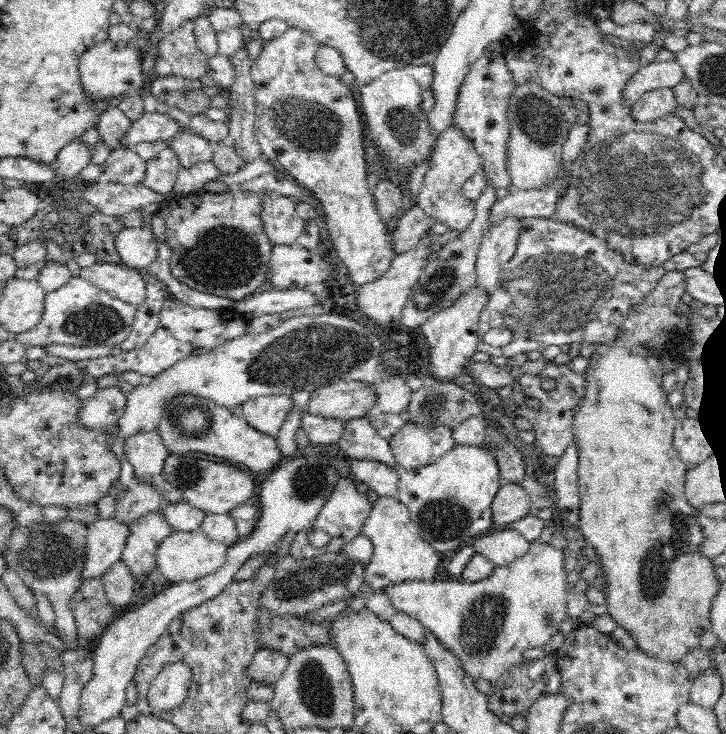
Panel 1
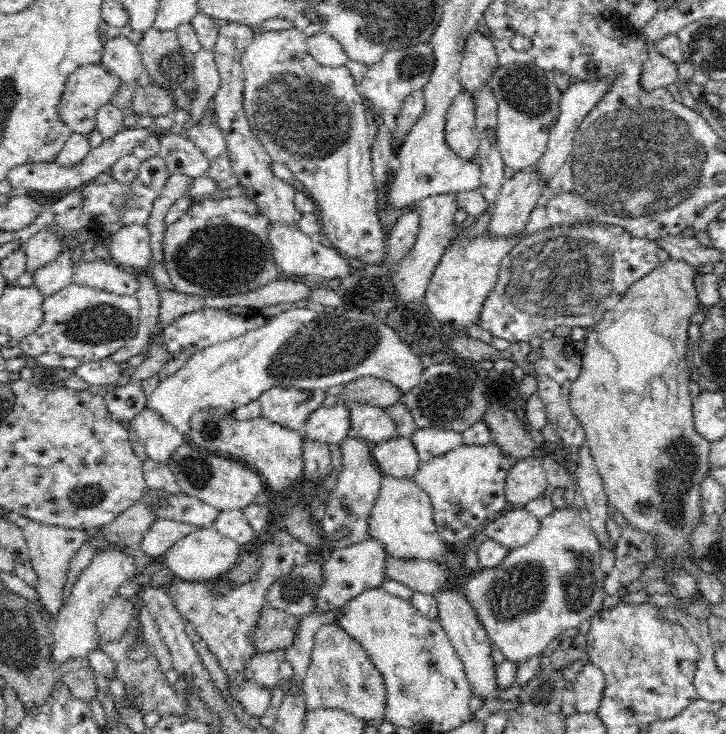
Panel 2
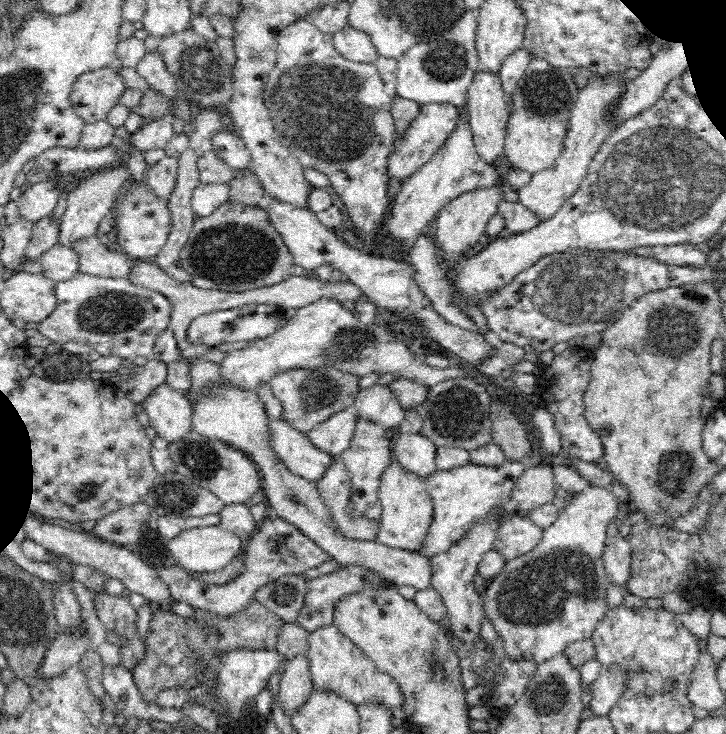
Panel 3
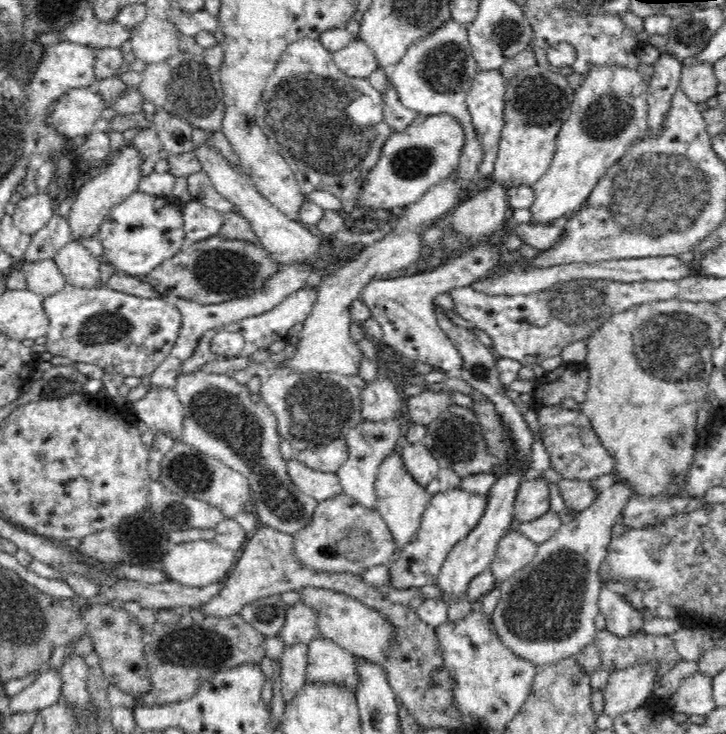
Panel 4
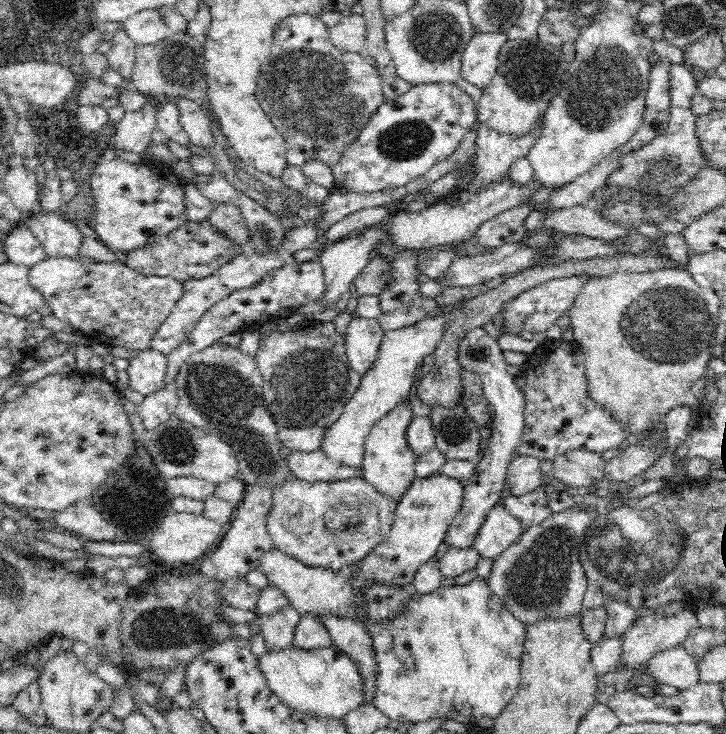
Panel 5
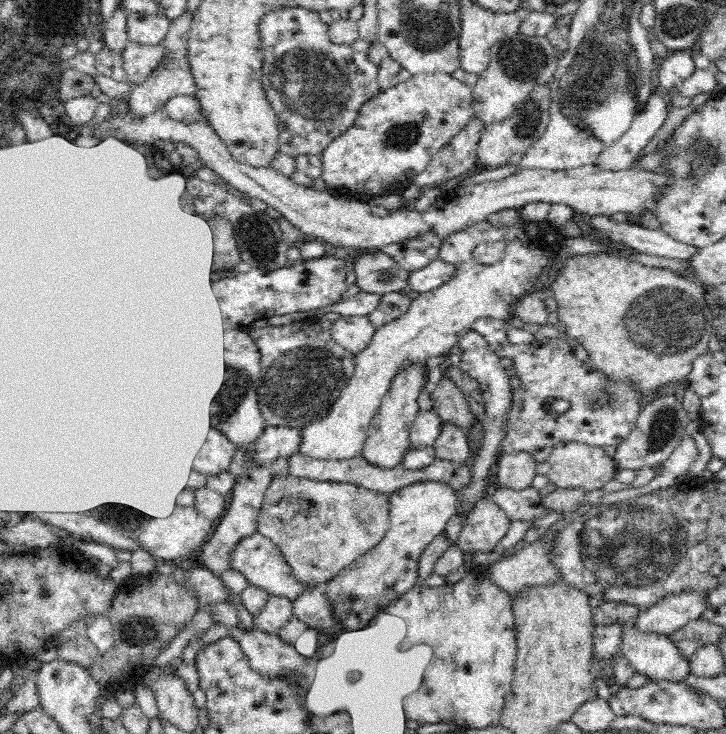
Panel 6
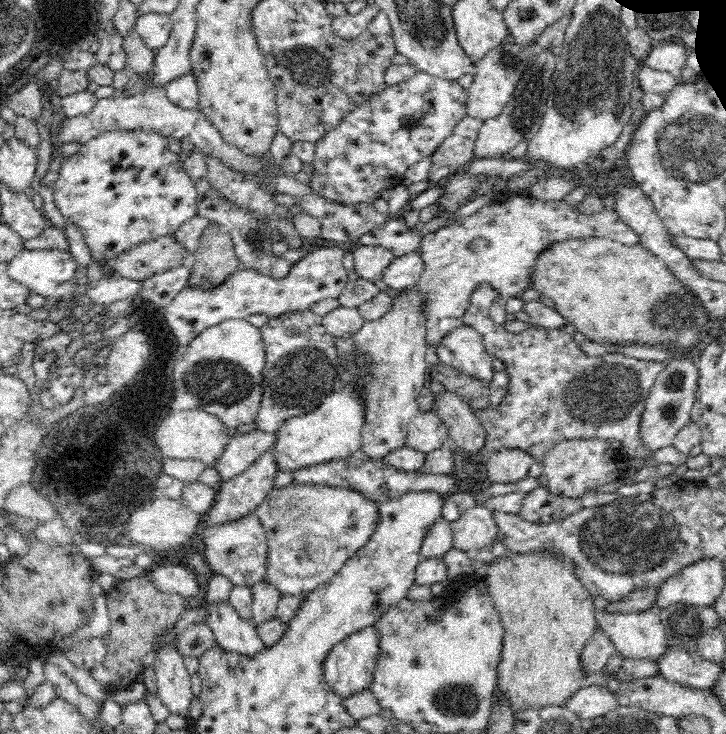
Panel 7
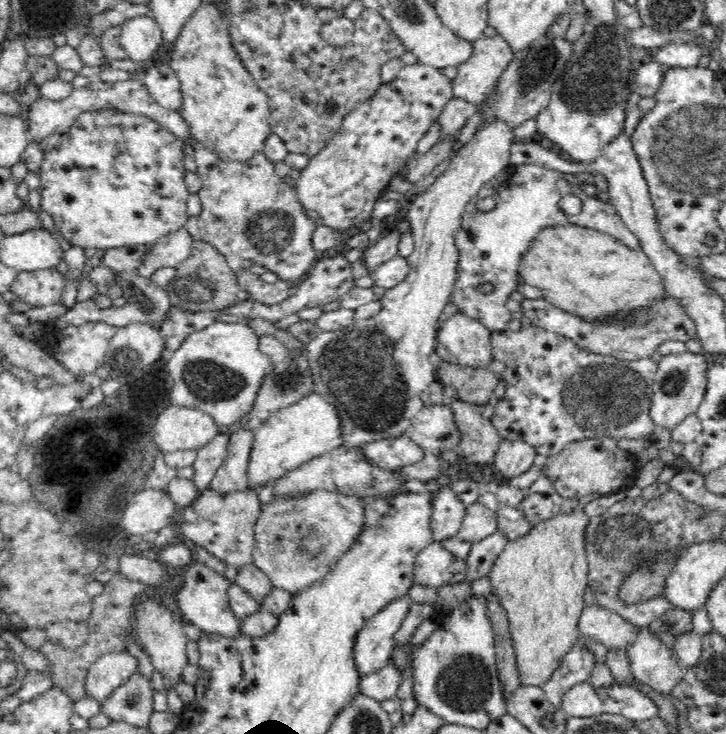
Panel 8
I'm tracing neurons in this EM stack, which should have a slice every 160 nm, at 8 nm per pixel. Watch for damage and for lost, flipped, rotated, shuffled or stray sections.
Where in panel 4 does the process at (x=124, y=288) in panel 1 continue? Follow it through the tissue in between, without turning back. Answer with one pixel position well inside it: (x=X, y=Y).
(x=80, y=268)

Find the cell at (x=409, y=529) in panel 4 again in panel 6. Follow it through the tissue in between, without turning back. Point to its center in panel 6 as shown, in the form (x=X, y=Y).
(x=389, y=437)

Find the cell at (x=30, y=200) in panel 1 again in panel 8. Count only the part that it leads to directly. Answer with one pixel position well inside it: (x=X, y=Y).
(x=6, y=140)

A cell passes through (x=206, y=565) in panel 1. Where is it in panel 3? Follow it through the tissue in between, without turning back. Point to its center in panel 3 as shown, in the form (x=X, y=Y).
(x=205, y=549)

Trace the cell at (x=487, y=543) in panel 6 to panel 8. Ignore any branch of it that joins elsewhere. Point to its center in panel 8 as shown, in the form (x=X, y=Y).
(x=479, y=523)

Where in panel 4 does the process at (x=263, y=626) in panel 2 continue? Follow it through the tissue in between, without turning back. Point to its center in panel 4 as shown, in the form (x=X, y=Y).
(x=181, y=659)

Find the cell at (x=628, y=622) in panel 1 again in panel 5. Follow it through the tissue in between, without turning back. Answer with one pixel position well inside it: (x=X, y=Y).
(x=646, y=338)

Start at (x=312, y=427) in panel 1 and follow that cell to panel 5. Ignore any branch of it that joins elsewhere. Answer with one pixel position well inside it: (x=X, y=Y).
(x=309, y=440)

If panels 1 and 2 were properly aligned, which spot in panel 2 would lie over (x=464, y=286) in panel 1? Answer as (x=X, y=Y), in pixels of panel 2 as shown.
(x=474, y=275)

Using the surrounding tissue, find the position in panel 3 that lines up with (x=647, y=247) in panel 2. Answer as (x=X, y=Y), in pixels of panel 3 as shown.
(x=671, y=265)

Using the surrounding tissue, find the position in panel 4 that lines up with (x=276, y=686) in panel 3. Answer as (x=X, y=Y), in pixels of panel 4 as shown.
(x=280, y=706)

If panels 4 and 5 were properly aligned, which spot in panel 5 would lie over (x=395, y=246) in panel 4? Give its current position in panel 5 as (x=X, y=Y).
(x=393, y=226)

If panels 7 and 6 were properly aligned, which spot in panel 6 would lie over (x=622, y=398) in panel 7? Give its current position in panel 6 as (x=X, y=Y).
(x=618, y=400)

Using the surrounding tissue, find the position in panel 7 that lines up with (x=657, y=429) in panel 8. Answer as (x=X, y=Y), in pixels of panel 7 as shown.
(x=654, y=424)

